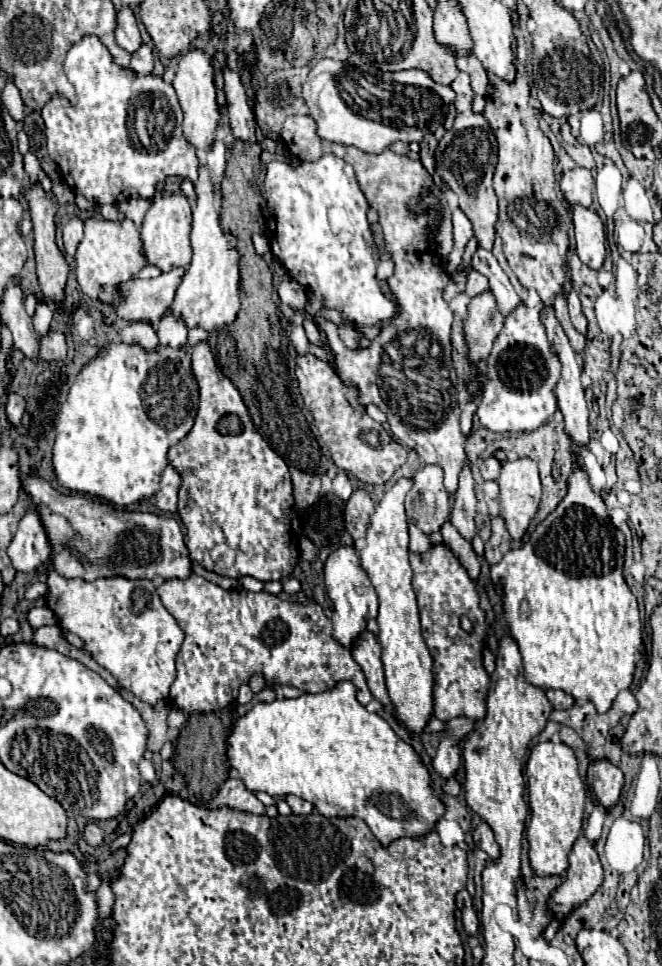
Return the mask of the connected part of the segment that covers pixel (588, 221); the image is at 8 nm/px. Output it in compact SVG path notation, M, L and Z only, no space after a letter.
M574 205L572 223L576 235L576 255L590 269L600 269L606 257L606 237L600 217L592 209Z

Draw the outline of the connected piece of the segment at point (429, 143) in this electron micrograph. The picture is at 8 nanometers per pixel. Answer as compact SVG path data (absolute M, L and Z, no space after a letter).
M426 133L424 139L420 141L420 161L430 173L434 171L434 149L436 149L436 145L438 145L438 141L434 139L432 133Z

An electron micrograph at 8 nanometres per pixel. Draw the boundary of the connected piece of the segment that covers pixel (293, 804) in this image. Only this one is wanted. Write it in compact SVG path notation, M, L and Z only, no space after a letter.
M288 795L286 797L286 803L290 805L292 813L302 813L302 815L312 813L312 803L308 803L308 801L304 801L304 799L296 797L296 795Z

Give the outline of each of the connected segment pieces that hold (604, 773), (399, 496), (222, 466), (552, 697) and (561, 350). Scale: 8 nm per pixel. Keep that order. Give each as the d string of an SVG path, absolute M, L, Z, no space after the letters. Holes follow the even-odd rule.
M596 759L588 765L588 783L598 797L600 805L606 809L612 807L622 791L624 777L618 767L614 767L608 759Z
M400 479L386 491L370 517L366 543L360 549L360 563L368 573L380 601L378 611L378 643L382 645L382 663L386 689L390 695L394 717L410 733L422 733L434 713L434 659L420 631L416 595L412 589L412 567L408 563L408 525L404 497L412 487L412 479Z
M200 341L198 345L194 345L190 357L192 357L192 371L200 385L200 407L198 407L198 415L196 415L192 431L170 449L170 463L182 475L178 513L188 531L190 559L200 563L204 569L214 571L218 575L226 575L226 577L250 575L262 583L282 581L284 577L288 577L294 571L294 565L300 555L298 539L302 536L300 514L294 505L288 465L284 463L284 459L278 453L274 453L274 449L260 437L260 433L252 425L252 419L248 417L248 409L246 409L238 389L216 367L216 361L214 361L214 355L212 355L208 343ZM224 415L238 415L242 421L242 433L222 435L216 429L216 425ZM218 543L226 543L228 547L232 547L236 551L236 561L230 569L218 569L210 557L212 547Z
M548 689L546 697L548 697L548 701L552 703L554 709L570 709L574 705L574 697L560 691L560 689Z
M546 305L542 309L542 323L546 327L546 333L548 333L548 339L550 339L550 349L552 353L558 357L558 361L562 363L562 373L560 373L560 381L556 383L554 387L554 395L558 399L558 409L562 411L564 415L564 425L566 425L566 433L580 445L586 445L588 439L590 439L590 433L588 433L588 407L586 407L586 399L584 399L584 389L580 385L580 373L582 373L582 367L580 367L580 361L578 361L578 355L574 353L560 321L556 319L556 313L554 313L554 307L552 305Z

